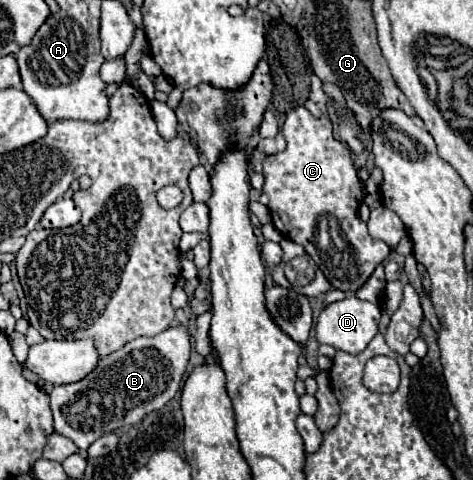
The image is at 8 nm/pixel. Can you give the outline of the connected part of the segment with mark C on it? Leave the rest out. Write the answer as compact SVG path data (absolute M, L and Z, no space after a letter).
M296 107L286 115L286 123L282 127L286 137L286 149L276 155L268 155L264 161L264 193L270 197L268 209L272 215L274 227L290 241L302 245L310 259L320 267L324 277L330 281L330 289L340 289L344 293L356 293L374 273L376 265L380 265L390 247L384 241L370 237L366 223L358 217L358 207L364 199L362 181L352 165L350 151L346 145L332 137L332 121L328 117L312 117L306 107Z

